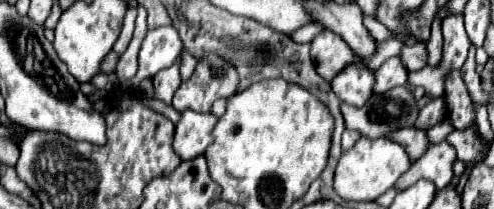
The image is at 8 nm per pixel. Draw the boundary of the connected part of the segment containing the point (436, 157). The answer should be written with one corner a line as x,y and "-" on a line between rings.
449,142
433,144
425,152
425,156
421,156
421,160
413,162
411,168
397,180
395,188
405,190
405,188
413,186
421,178
427,178
427,180
435,182
437,188
443,188
453,178
453,164
455,164
455,160
457,160
455,148

